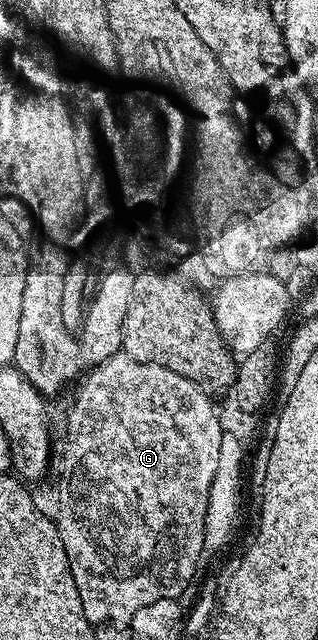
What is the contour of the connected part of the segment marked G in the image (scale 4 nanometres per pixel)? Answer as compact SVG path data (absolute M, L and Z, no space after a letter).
M122 352L109 356L109 360L94 367L78 386L79 395L67 414L67 443L63 446L63 475L59 478L59 535L61 544L65 544L65 556L69 560L69 568L81 596L81 608L87 619L92 624L127 624L134 614L141 612L141 608L154 604L156 600L177 599L200 569L198 566L201 565L203 557L202 536L207 491L213 484L213 476L216 475L221 436L225 426L219 423L210 400L206 398L208 395L195 383L185 376L177 376L177 372L169 368L154 366L152 362L138 362Z

